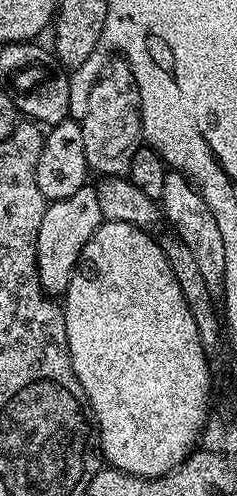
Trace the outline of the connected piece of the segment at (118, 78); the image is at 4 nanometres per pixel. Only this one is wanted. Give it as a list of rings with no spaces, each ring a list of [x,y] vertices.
[[[115,58],[111,65],[102,69],[101,75],[87,90],[87,98],[82,105],[83,137],[85,138],[85,162],[96,177],[106,178],[108,176],[126,177],[129,170],[129,162],[133,154],[141,147],[143,136],[143,120],[139,116],[139,91],[135,89],[135,80],[131,76],[131,68],[127,61]]]

